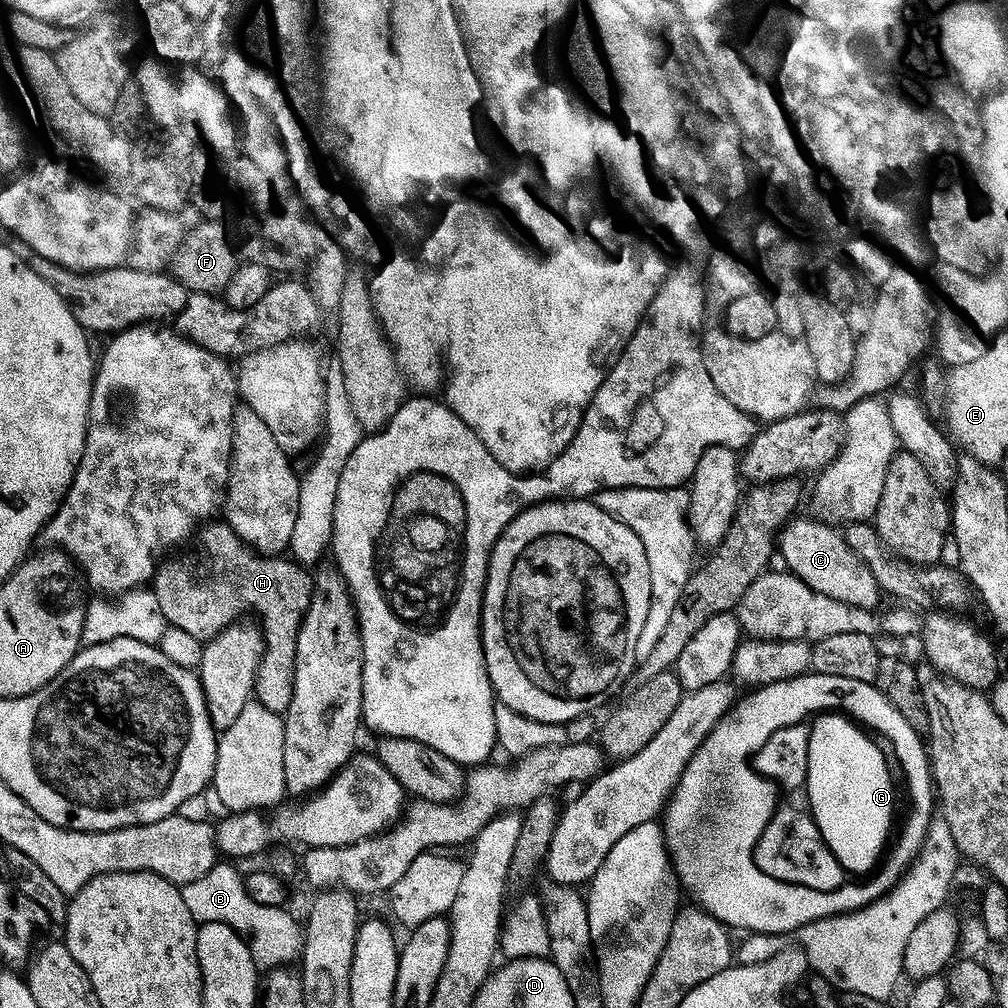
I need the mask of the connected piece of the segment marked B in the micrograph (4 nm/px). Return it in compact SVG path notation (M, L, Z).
M217 862L207 874L180 888L186 910L200 924L222 922L248 941L248 949L257 969L280 970L297 959L302 951L302 928L285 909L280 906L262 906L250 898L244 885L244 876L231 863Z

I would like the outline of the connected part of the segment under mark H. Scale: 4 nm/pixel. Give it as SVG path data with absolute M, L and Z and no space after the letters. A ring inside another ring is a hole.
M213 522L205 523L203 527L195 533L194 541L196 540L196 549L194 549L193 552L188 552L185 556L178 557L177 560L168 560L165 564L163 561L163 563L157 567L156 574L150 581L150 591L156 602L156 611L162 614L165 625L172 625L177 627L178 630L184 630L186 634L190 634L196 640L201 642L207 642L212 639L212 637L216 636L223 628L235 621L241 614L254 614L250 612L257 612L257 614L261 616L256 615L259 617L258 623L263 629L264 653L261 656L260 665L257 666L254 700L255 703L261 704L270 712L283 714L288 711L290 698L292 697L292 671L296 668L296 635L300 629L302 614L308 608L308 603L312 597L313 577L311 575L307 576L307 574L304 573L307 571L305 571L301 565L297 564L295 559L287 558L288 560L280 560L284 558L281 558L279 555L266 556L253 552L247 545L240 543L240 540L234 534L232 527L226 522L219 522L220 524L212 523Z

